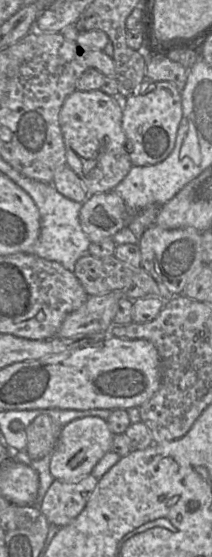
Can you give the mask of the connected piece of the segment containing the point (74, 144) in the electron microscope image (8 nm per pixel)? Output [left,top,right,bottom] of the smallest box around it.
[59,90,132,195]

